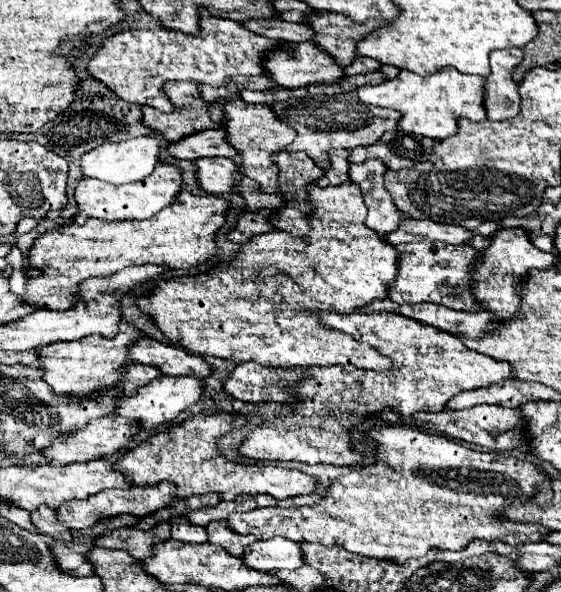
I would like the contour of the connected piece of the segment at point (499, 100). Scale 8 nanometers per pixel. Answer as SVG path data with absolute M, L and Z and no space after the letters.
M496 49L490 53L490 77L486 77L486 117L502 121L516 117L520 111L520 97L512 81L512 69L522 61L522 49Z

